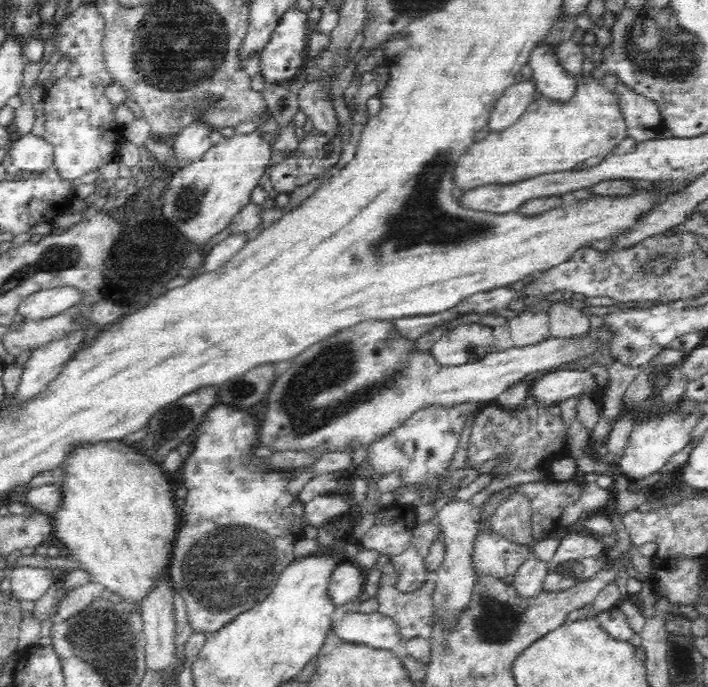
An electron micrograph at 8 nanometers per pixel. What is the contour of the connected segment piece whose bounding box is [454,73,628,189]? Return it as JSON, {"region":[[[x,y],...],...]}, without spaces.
{"region":[[[589,73],[578,74],[573,87],[572,94],[565,99],[541,93],[504,133],[488,135],[483,141],[472,144],[456,168],[455,184],[461,189],[485,184],[507,185],[579,169],[584,160],[594,156],[608,157],[628,136],[622,95],[618,89]]]}

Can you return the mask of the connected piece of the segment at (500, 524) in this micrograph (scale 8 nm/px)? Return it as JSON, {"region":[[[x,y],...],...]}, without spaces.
{"region":[[[522,497],[508,500],[493,518],[494,529],[504,539],[524,546],[526,542],[529,542],[530,547],[530,536],[533,536],[533,518],[528,501]]]}

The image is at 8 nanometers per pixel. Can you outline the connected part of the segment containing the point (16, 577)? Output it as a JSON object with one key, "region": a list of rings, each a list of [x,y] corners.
{"region":[[[16,566],[9,572],[10,592],[15,599],[34,602],[54,584],[57,571],[36,566]]]}

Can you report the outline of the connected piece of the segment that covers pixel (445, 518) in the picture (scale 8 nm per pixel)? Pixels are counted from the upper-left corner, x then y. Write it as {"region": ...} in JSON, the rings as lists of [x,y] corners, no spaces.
{"region":[[[452,498],[444,502],[438,510],[441,527],[443,530],[442,542],[445,546],[446,557],[436,578],[434,590],[434,605],[437,606],[435,620],[438,616],[452,616],[456,610],[460,610],[469,599],[473,583],[473,542],[476,537],[479,520],[476,506],[470,502],[470,498]]]}

